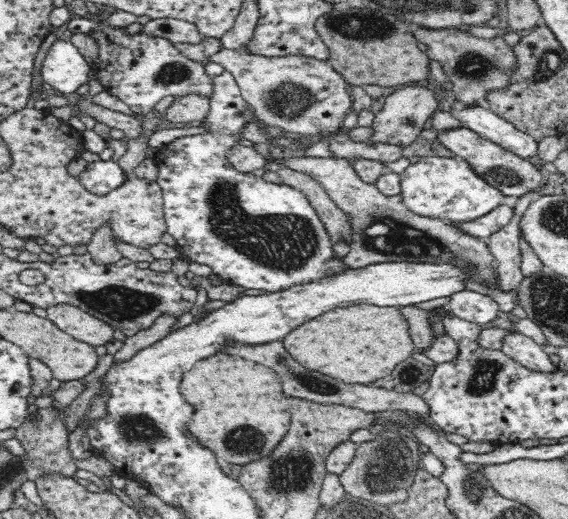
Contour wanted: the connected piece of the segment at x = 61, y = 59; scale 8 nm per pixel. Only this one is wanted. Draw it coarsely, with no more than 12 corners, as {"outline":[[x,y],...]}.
{"outline":[[69,40],[42,61],[43,83],[73,93],[88,83],[89,63]]}

